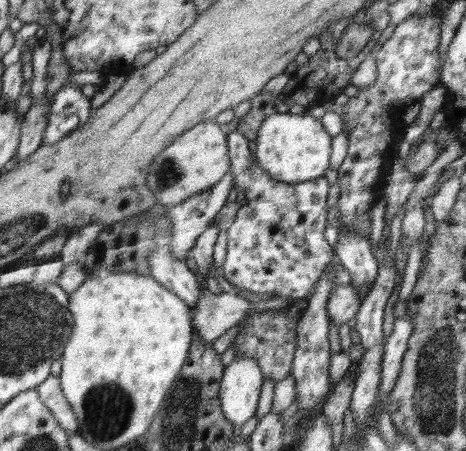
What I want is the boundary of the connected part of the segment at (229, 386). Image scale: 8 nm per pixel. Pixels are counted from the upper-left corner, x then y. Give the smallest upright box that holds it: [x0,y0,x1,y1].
[220,358,262,428]

